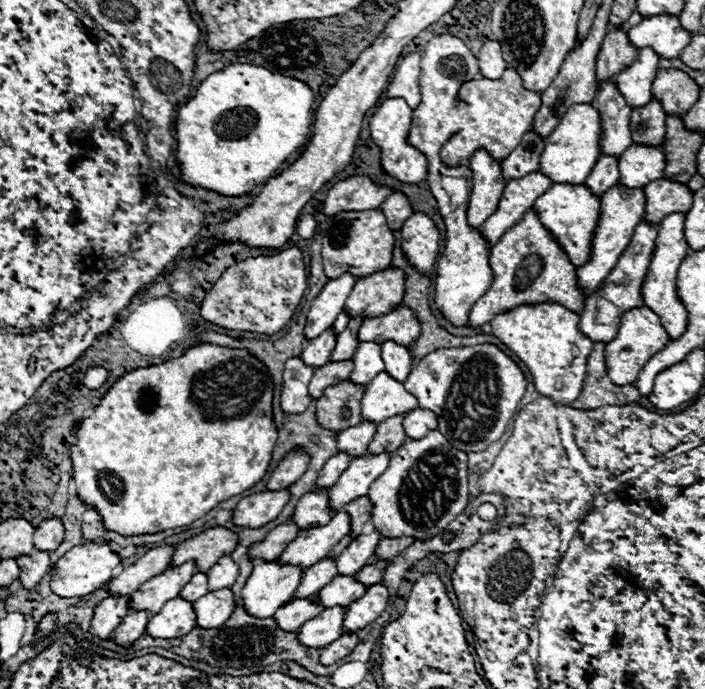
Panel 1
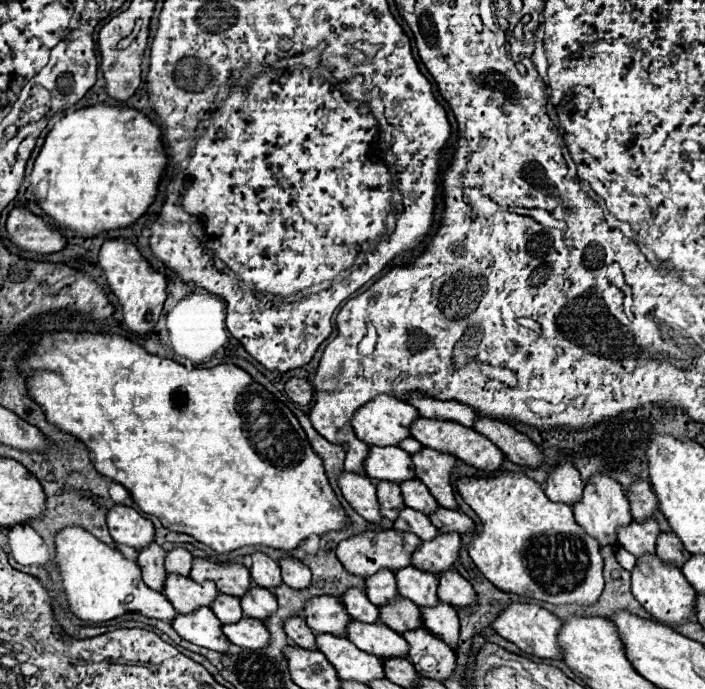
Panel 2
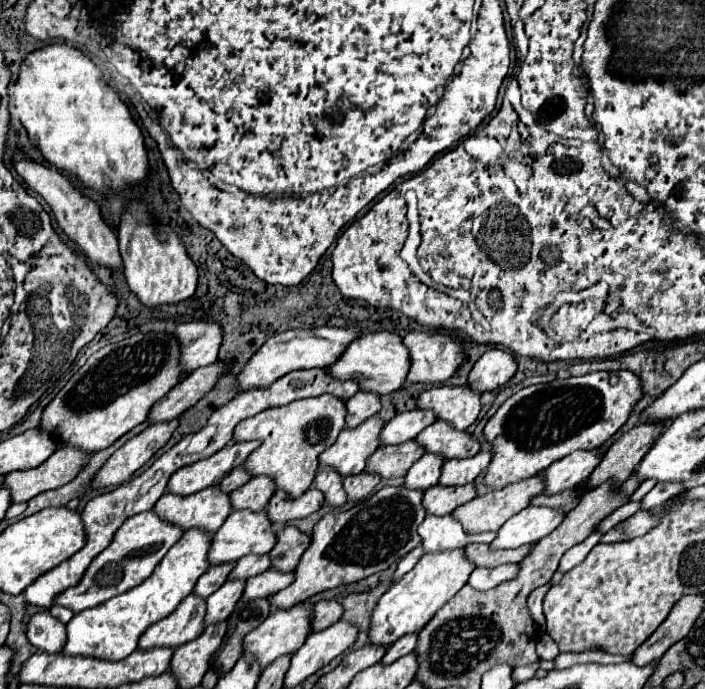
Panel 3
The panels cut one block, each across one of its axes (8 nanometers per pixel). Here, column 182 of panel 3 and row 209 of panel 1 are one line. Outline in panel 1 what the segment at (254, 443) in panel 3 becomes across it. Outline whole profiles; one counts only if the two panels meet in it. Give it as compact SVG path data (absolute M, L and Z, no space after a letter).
M474 152L468 162L472 170L472 194L468 200L468 224L480 228L484 220L496 210L506 180L502 180L500 164L494 164L486 152Z

